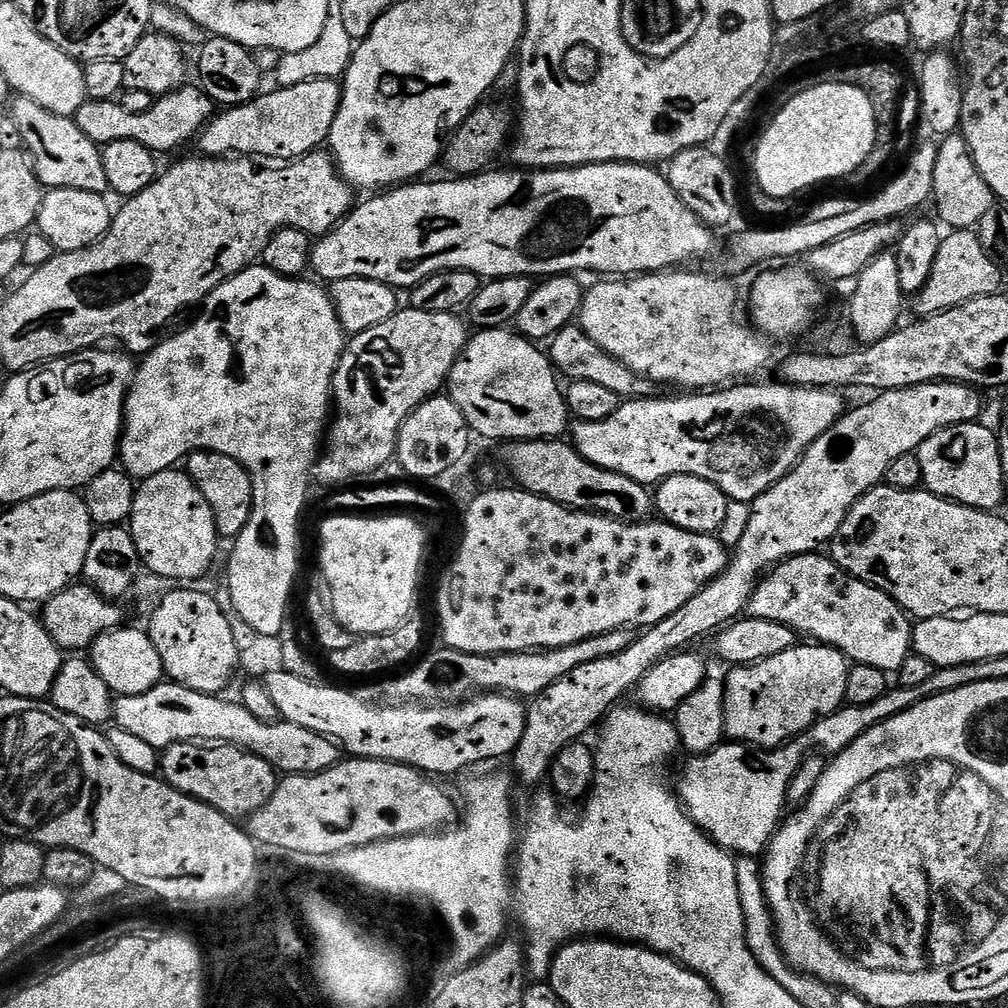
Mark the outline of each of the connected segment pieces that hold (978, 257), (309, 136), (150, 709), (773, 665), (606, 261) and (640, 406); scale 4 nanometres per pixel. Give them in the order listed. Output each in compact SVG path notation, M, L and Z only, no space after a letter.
M952 230L940 241L940 249L934 258L934 270L930 270L930 278L926 286L915 297L914 303L921 317L937 316L948 308L957 308L974 298L986 298L997 295L1001 291L1000 283L1004 276L1001 265L996 264L986 250L982 250L982 242L972 230Z
M311 80L302 82L298 86L289 88L277 87L276 92L265 91L257 95L255 100L248 104L237 104L223 109L221 114L213 115L208 125L198 137L198 145L205 157L231 158L233 156L247 156L261 158L265 156L268 162L291 162L299 160L301 156L315 152L327 141L330 130L334 126L334 118L338 114L340 105L341 85L336 80Z
M161 682L146 690L146 694L116 696L114 724L115 727L150 742L150 746L154 746L157 750L175 744L197 742L239 748L262 758L280 774L313 776L330 770L335 764L340 763L342 749L336 741L297 724L287 722L267 724L254 718L254 714L250 714L250 710L243 708L239 702L232 701L231 704L228 700L220 699L224 698L219 695L207 696L181 684Z
M804 642L757 664L733 667L724 685L724 734L729 741L771 750L807 733L822 718L845 707L850 661L827 644Z
M583 164L580 168L546 168L543 170L511 170L512 172L496 172L485 170L475 176L463 178L447 178L436 180L433 184L409 182L391 190L381 191L373 200L365 204L357 203L352 211L340 223L335 224L328 233L319 237L312 246L311 271L321 276L324 282L341 280L342 278L366 278L386 282L397 290L410 290L415 284L421 284L439 272L450 270L466 270L481 278L499 278L502 276L527 276L529 278L547 278L565 274L581 274L580 272L604 272L608 278L631 278L637 274L662 272L684 266L687 260L695 256L704 256L712 248L713 229L703 224L693 212L684 205L682 198L674 194L667 175L656 173L655 167L647 164Z
M740 382L735 386L725 387L723 390L704 390L699 394L676 394L673 400L628 398L621 403L620 409L617 412L610 414L610 418L606 418L602 422L576 420L570 428L570 440L582 454L582 458L586 458L594 466L598 466L602 470L617 472L626 478L634 478L634 482L638 482L639 484L656 486L659 485L661 480L665 480L671 476L697 476L698 478L706 478L706 482L714 482L714 486L718 486L718 490L725 492L729 501L751 502L758 499L766 490L770 490L770 486L774 486L774 482L781 480L804 457L805 450L819 436L826 434L826 430L830 430L830 426L834 426L834 422L840 419L846 411L846 403L844 404L843 398L840 397L843 395L831 388L798 388L778 382L775 382L776 384L752 383L756 382Z

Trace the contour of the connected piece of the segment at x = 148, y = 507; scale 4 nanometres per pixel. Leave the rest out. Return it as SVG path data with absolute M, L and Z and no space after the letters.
M187 471L159 472L137 487L130 531L141 565L164 580L196 582L212 568L218 543L216 519Z

